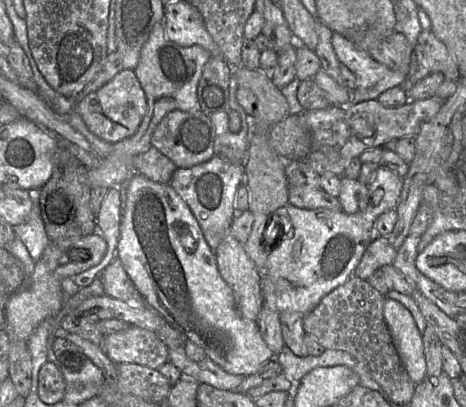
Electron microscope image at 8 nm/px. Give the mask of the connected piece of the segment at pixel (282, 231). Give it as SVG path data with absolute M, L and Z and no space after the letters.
M379 165L368 185L368 190L369 204L364 211L357 213L347 214L342 209L303 209L288 203L272 214L268 226L277 216L276 221L285 218L289 225L288 223L281 223L282 228L279 228L279 225L272 228L274 239L273 245L270 247L271 254L268 257L266 270L260 276L263 304L278 314L295 312L304 316L311 312L325 295L344 284L353 275L367 246L376 236L376 219L385 211L396 208L402 190L402 178L398 177L391 169Z

